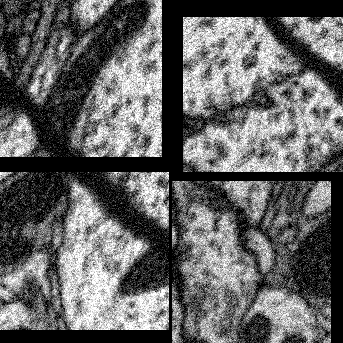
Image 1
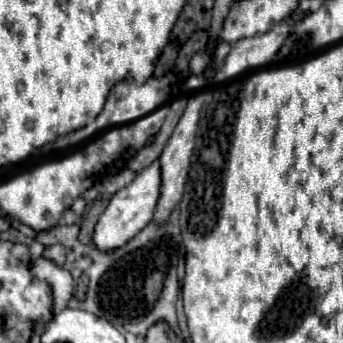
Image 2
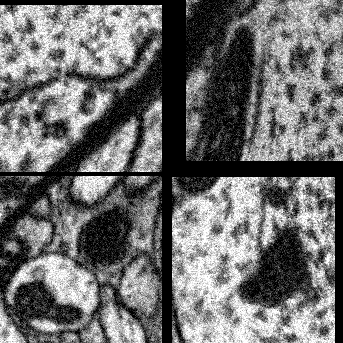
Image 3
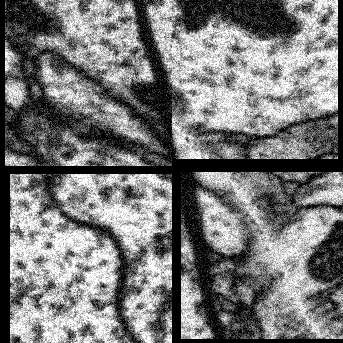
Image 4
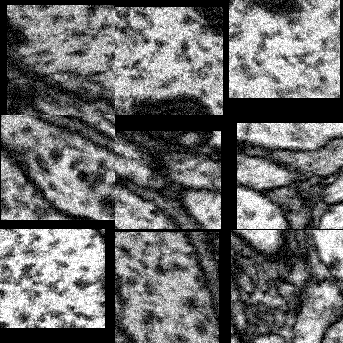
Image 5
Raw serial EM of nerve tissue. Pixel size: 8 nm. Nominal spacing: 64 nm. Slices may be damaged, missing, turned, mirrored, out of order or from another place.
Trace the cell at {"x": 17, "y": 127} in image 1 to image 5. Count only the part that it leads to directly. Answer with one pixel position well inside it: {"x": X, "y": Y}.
{"x": 244, "y": 212}

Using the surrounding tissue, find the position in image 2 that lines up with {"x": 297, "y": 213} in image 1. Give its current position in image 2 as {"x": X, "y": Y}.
{"x": 96, "y": 238}

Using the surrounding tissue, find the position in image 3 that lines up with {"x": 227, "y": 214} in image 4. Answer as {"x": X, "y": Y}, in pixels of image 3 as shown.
{"x": 99, "y": 199}

